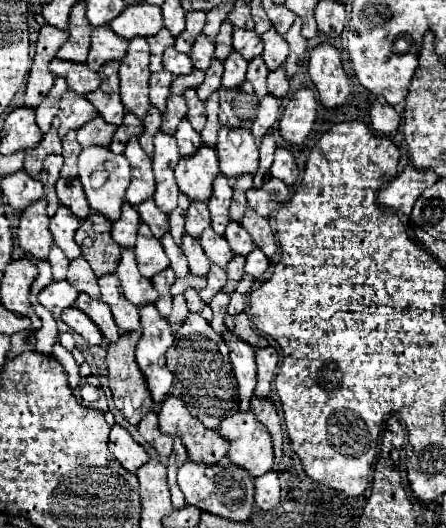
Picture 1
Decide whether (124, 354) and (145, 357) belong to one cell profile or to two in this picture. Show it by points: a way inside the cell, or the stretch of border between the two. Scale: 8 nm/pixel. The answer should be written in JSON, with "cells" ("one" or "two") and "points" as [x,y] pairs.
{"cells":"two","points":[[141,330],[141,339],[138,341],[135,350],[136,363],[140,371],[142,371],[142,375],[144,375],[147,390],[150,392],[157,408]]}

